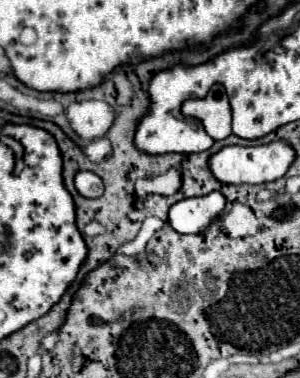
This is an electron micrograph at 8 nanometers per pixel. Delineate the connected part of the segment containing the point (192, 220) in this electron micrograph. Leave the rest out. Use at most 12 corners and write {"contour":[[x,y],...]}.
{"contour":[[211,192],[171,206],[169,224],[197,234],[223,210],[225,196]]}

